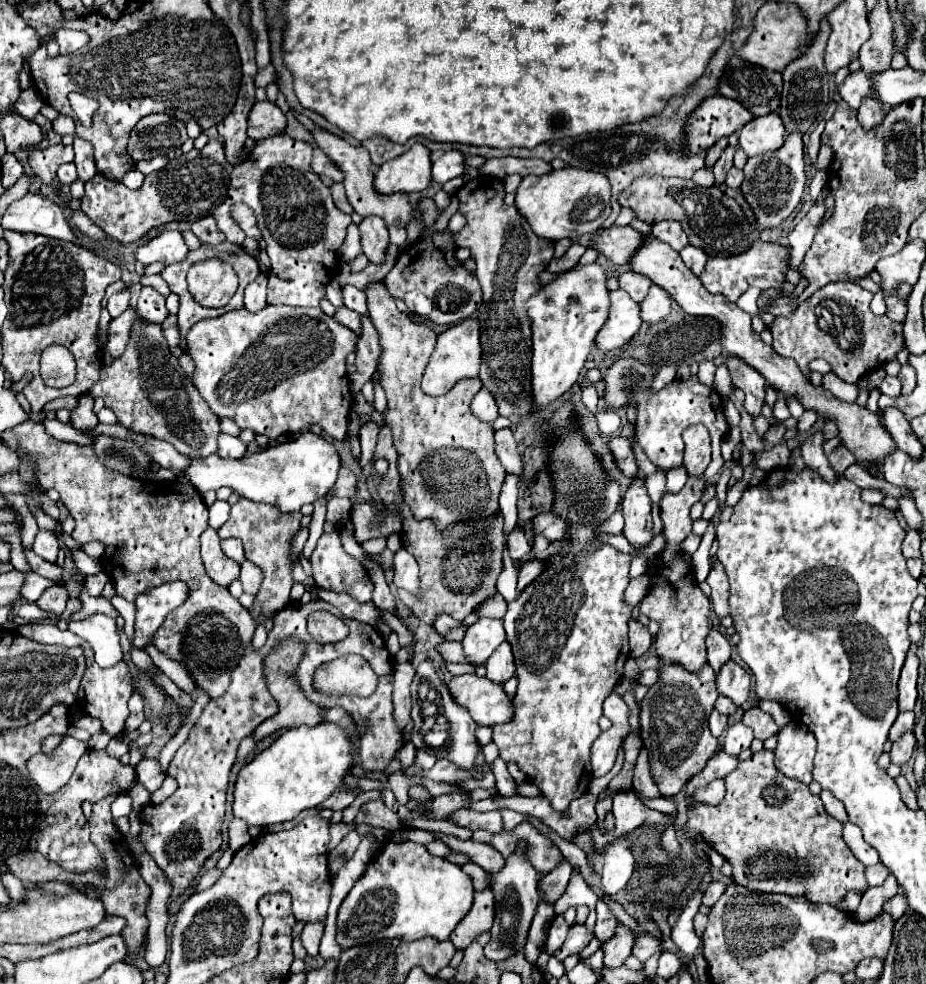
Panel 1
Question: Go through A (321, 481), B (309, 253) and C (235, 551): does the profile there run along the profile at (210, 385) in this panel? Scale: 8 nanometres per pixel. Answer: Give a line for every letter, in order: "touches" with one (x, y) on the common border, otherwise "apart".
A: touches (328, 437)
B: touches (293, 305)
C: apart

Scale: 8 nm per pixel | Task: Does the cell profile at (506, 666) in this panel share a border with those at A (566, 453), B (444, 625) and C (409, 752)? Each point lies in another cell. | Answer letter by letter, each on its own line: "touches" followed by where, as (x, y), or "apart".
A: touches (513, 656)
B: apart
C: apart

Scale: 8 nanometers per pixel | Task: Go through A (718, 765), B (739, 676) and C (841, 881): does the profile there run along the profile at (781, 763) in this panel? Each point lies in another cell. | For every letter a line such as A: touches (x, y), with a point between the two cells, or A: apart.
A: apart
B: apart
C: touches (783, 775)

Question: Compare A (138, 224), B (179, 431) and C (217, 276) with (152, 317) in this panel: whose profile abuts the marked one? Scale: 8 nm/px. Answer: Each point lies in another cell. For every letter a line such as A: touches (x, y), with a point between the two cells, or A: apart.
A: apart
B: touches (147, 323)
C: apart

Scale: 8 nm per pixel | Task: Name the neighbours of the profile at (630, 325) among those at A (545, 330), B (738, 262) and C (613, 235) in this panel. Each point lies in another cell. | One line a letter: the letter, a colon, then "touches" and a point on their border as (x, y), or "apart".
A: touches (604, 320)
B: apart
C: apart

